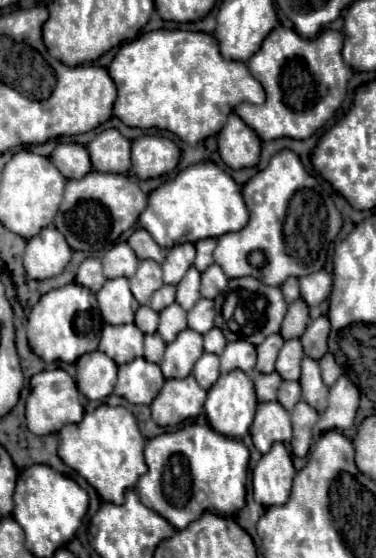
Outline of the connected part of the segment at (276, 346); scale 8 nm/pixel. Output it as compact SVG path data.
M272 334L260 346L256 346L256 366L254 368L260 370L262 374L274 372L274 362L276 362L276 356L282 344L284 340L280 338L280 334Z

